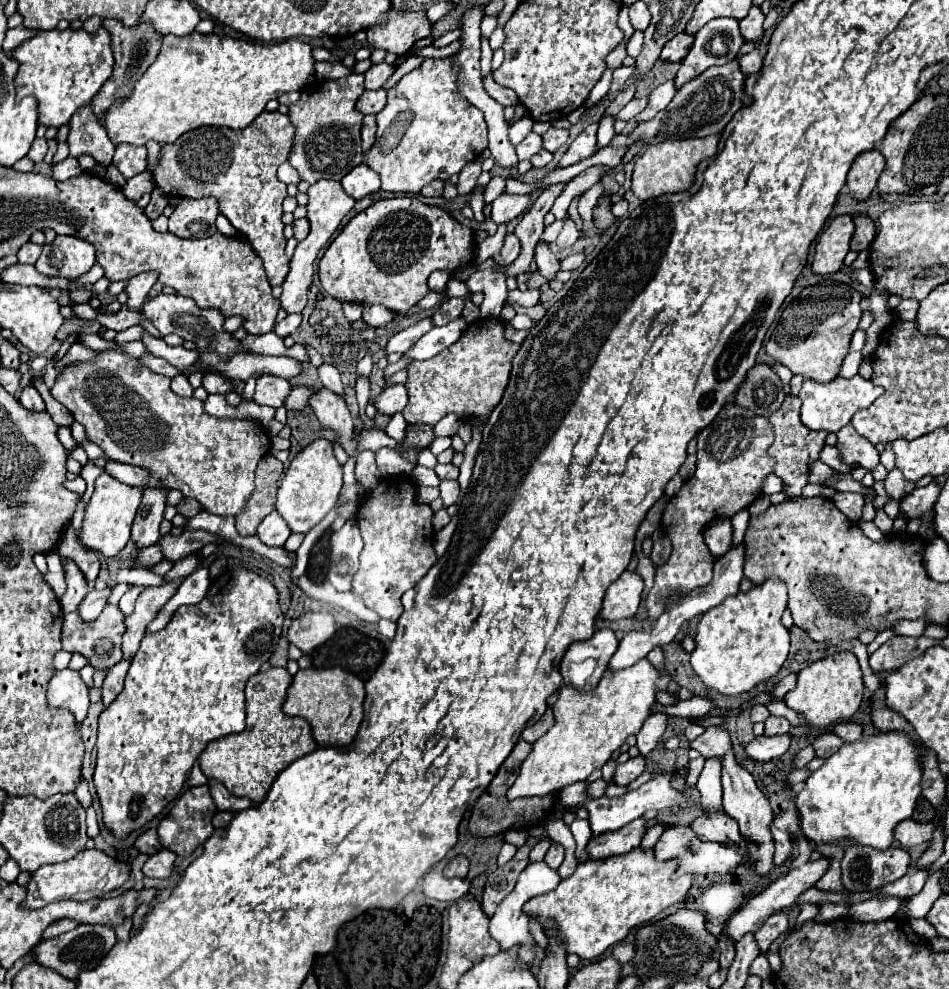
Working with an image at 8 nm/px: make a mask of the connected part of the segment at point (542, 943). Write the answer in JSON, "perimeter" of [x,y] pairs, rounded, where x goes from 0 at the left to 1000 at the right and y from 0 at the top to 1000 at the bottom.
{"perimeter":[[[558,927],[558,942],[561,943],[564,952],[575,962],[577,959],[577,951],[573,944],[572,938],[567,933],[564,927]]]}

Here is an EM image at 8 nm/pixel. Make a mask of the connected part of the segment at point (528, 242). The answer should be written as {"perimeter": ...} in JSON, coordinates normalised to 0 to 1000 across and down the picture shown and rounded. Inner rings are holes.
{"perimeter":[[[596,183],[580,187],[577,191],[573,191],[569,195],[569,199],[563,203],[563,207],[552,215],[550,223],[544,228],[542,236],[546,238],[546,242],[550,246],[550,254],[548,254],[546,262],[540,268],[531,270],[533,280],[546,280],[548,276],[556,274],[558,264],[563,260],[565,246],[567,246],[567,242],[569,242],[569,238],[573,234],[573,219],[580,213],[580,209],[584,207],[584,203],[588,201],[590,193],[594,193],[594,187],[596,187]]]}

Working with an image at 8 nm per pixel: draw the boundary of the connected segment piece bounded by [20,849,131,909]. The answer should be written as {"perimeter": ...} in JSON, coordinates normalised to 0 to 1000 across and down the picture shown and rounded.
{"perimeter":[[[89,858],[80,869],[74,869],[72,873],[59,873],[59,875],[46,875],[40,881],[34,883],[32,893],[27,895],[27,907],[21,913],[23,919],[40,919],[57,911],[93,911],[97,907],[107,907],[110,903],[124,899],[131,891],[134,891],[138,883],[136,873],[124,873],[122,869],[116,869],[112,862],[101,858]]]}

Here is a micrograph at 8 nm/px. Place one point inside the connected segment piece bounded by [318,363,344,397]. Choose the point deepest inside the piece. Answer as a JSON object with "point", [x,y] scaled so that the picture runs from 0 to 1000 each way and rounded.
{"point":[348,382]}

